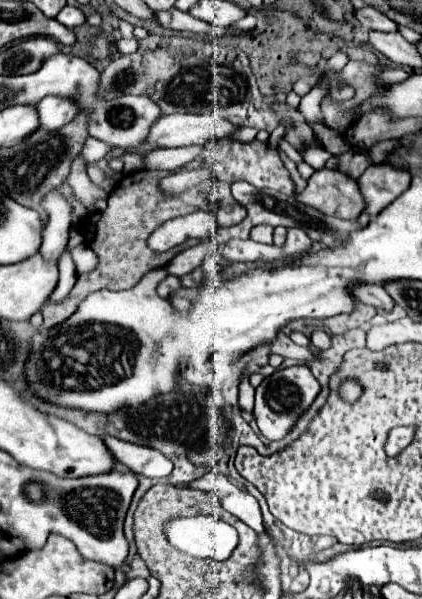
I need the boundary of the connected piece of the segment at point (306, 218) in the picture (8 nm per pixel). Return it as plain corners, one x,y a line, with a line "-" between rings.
244,180
240,182
234,182
232,186
232,196
236,198
236,202
240,202
246,210
248,210
248,216
238,224
238,226
232,226
232,228
222,228
218,230
216,234
216,244
218,246
224,246
228,240
234,240
234,238
240,238
240,240
248,240
250,238
250,230
258,224
268,224
268,226
288,226
288,228
304,228
306,234
316,240
316,242
322,242
326,244
328,248
338,248
340,244
344,244
350,234
358,228
362,228
356,220
340,220
340,218
332,218
332,216
326,216
322,212
318,212
316,208
308,208
304,206
302,202
290,198
290,196
284,196
282,192
276,192
276,190
260,190

